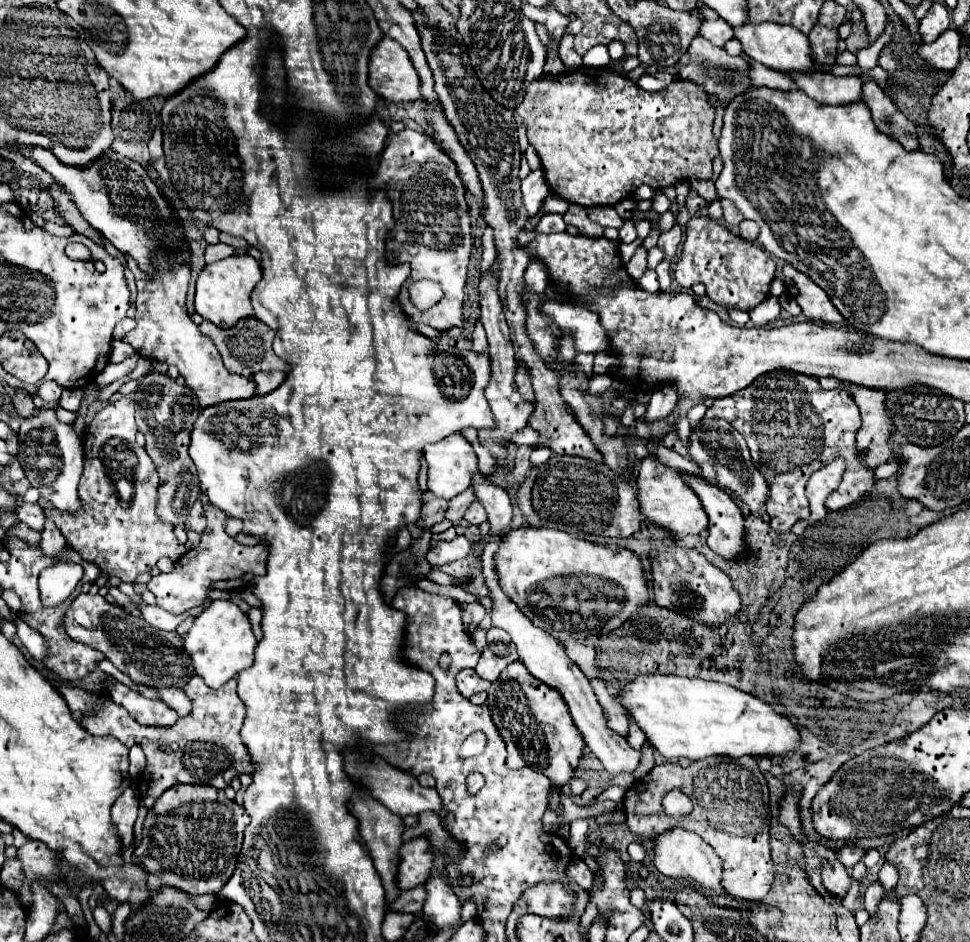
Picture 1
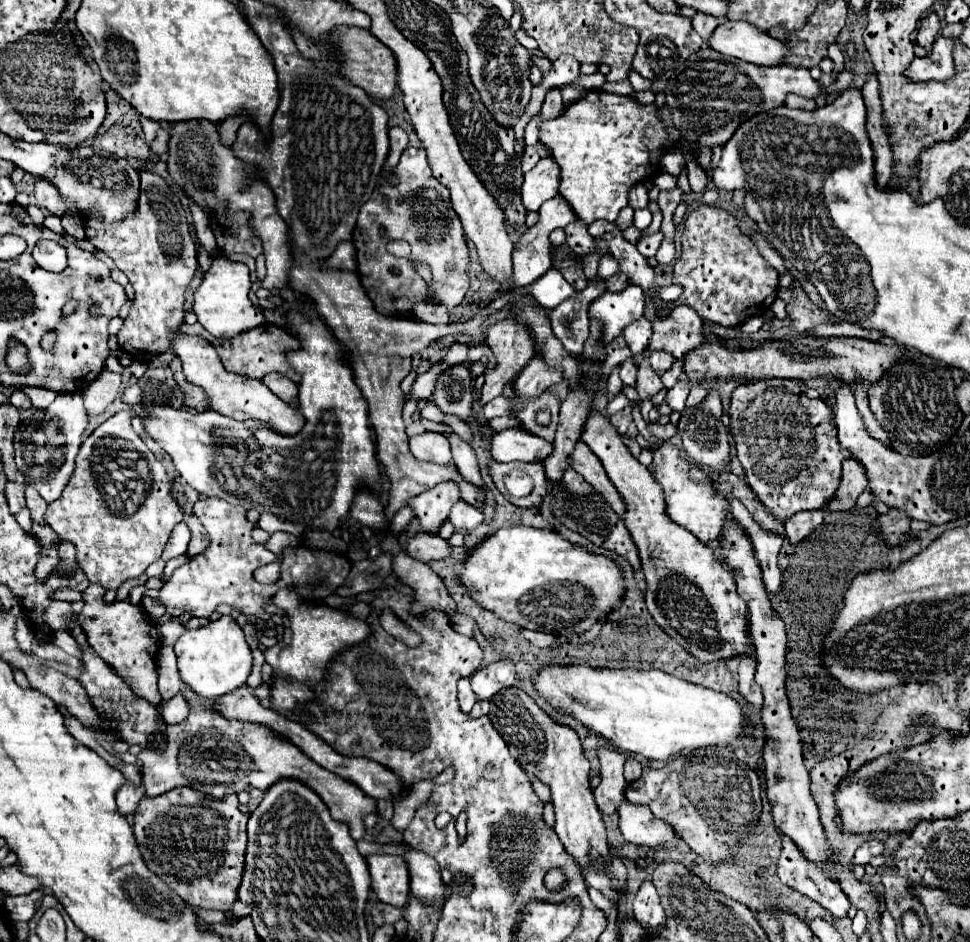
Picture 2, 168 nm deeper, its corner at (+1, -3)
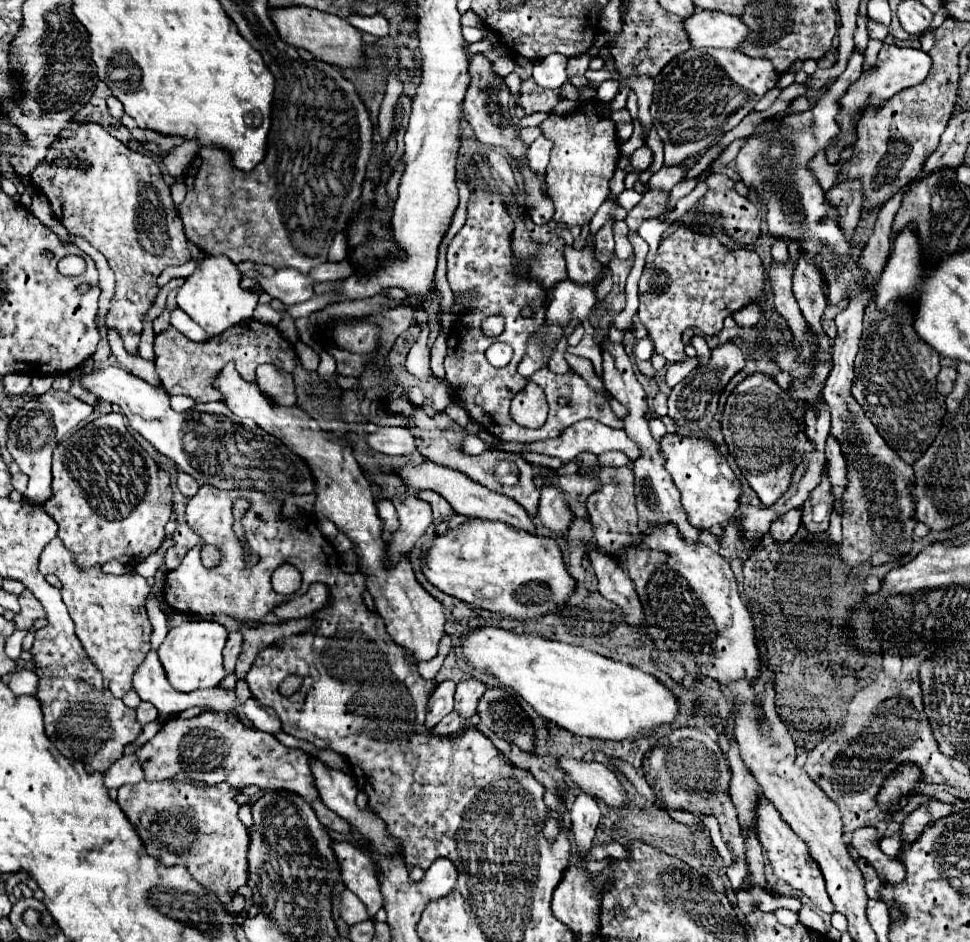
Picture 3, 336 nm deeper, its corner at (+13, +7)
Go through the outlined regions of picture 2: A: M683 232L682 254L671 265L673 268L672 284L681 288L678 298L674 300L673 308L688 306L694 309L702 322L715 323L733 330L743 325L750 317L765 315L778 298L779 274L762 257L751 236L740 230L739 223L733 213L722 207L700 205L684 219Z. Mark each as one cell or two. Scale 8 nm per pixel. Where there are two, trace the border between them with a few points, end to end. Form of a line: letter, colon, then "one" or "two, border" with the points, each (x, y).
A: one

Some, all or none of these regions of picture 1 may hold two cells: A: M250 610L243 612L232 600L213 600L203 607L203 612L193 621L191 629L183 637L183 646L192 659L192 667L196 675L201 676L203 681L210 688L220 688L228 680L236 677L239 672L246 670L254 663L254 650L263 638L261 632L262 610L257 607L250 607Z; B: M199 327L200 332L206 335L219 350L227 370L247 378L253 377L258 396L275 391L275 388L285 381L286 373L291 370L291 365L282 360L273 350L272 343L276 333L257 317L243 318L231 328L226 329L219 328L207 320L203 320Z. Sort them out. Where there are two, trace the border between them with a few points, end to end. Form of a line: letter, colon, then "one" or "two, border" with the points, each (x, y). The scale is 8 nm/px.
A: two, border (247, 613), (246, 615), (251, 625), (250, 629), (257, 643)
B: two, border (285, 373), (282, 370), (271, 369), (257, 371), (251, 376)

